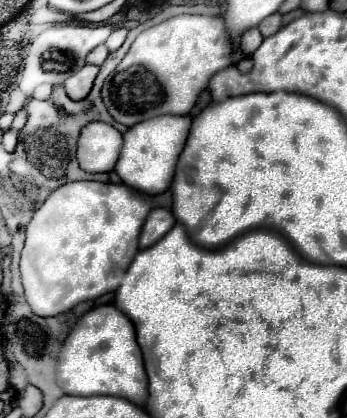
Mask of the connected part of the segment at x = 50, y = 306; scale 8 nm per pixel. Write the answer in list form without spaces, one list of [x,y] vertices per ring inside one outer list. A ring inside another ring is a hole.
[[[68,182],[56,188],[26,228],[26,246],[22,250],[20,272],[30,308],[38,316],[58,316],[72,310],[80,302],[96,300],[102,294],[118,290],[122,282],[120,276],[126,274],[126,266],[130,266],[132,262],[132,258],[128,256],[130,240],[140,238],[142,226],[150,210],[150,198],[144,192],[132,190],[132,186],[126,184]]]

